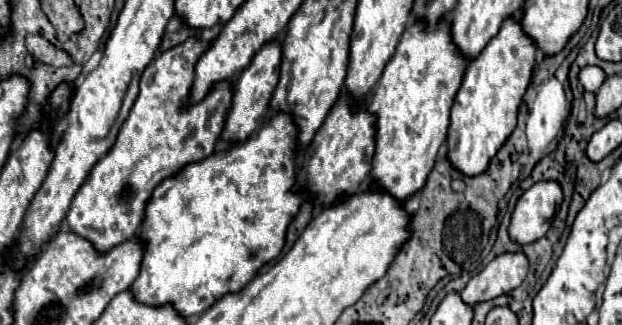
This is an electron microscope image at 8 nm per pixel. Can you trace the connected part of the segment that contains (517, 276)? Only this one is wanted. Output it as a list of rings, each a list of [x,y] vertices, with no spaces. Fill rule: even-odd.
[[[501,254],[493,258],[485,270],[473,276],[467,286],[459,292],[461,300],[469,306],[493,300],[497,296],[509,294],[521,286],[527,276],[527,258],[523,254]]]

